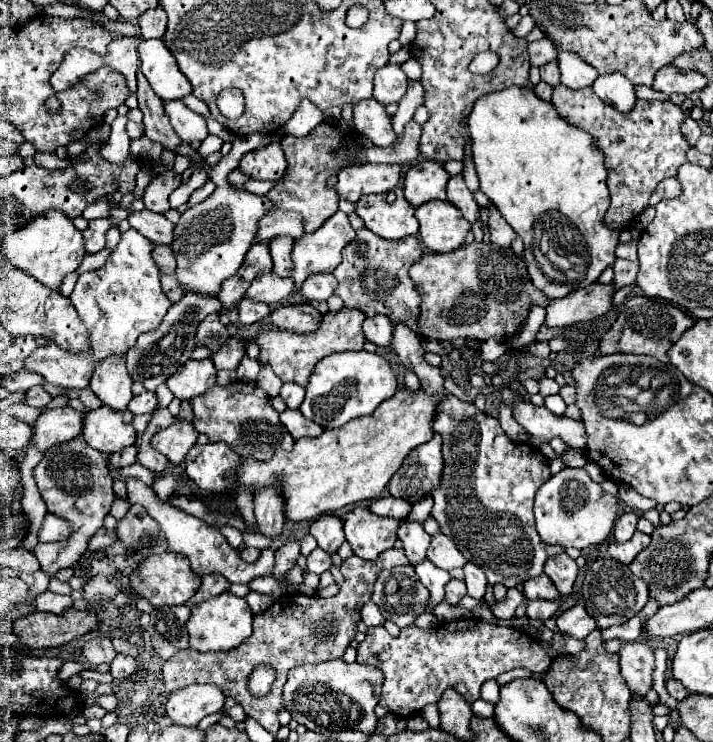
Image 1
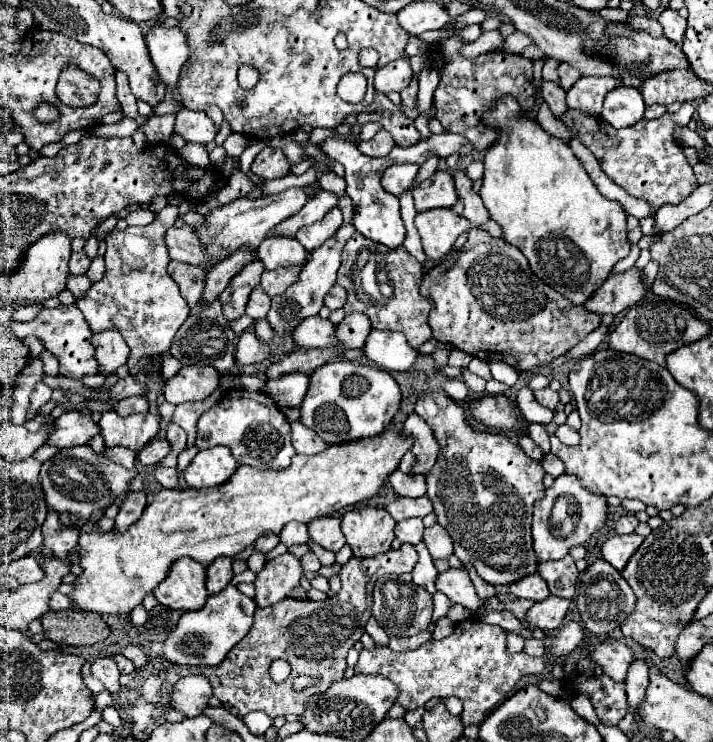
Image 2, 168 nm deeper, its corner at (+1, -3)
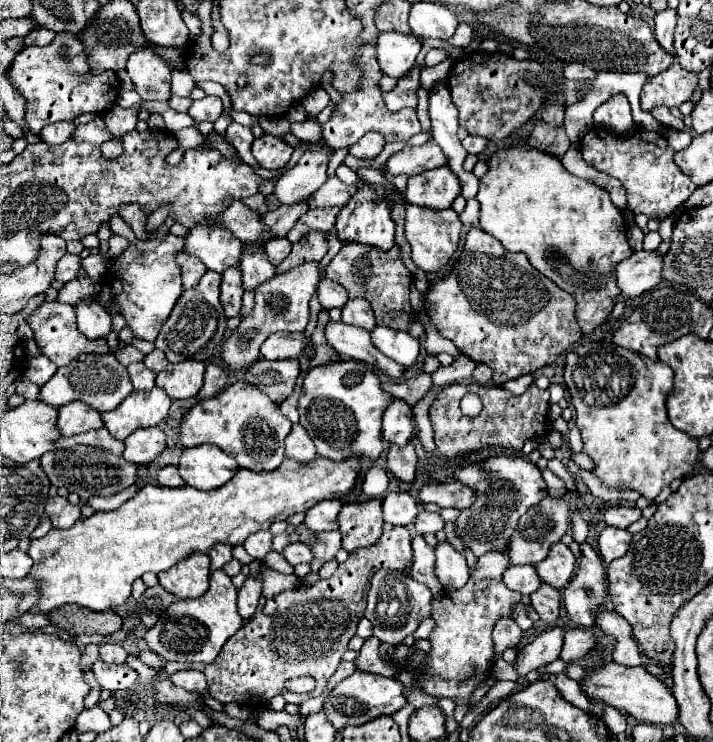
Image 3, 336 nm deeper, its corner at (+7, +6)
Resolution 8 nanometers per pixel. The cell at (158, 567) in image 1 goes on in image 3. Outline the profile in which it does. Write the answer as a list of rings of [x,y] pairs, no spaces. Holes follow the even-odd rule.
[[[194,552],[188,558],[182,558],[180,564],[164,570],[160,576],[160,584],[174,594],[176,598],[200,598],[208,590],[208,574],[210,574],[210,558],[208,554]]]

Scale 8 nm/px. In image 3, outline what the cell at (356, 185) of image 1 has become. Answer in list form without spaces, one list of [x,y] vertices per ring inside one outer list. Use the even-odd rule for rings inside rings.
[[[434,140],[418,148],[406,146],[402,152],[392,154],[386,162],[386,168],[392,174],[408,174],[408,176],[422,174],[438,166],[446,166],[446,156],[442,154],[442,148]]]

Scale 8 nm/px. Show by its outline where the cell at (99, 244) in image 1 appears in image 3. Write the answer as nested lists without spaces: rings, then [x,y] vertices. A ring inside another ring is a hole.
[[[64,254],[64,258],[56,266],[56,280],[60,282],[70,282],[76,278],[80,268],[80,256],[76,254]]]

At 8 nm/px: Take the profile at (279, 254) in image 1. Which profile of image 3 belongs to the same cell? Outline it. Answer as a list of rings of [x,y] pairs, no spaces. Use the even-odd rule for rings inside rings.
[[[274,238],[270,242],[266,242],[266,254],[268,254],[268,260],[272,266],[278,266],[288,254],[290,254],[290,240],[288,238]]]

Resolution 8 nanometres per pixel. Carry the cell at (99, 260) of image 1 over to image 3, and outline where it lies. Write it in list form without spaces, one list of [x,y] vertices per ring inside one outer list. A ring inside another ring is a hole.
[[[80,278],[80,280],[70,280],[64,284],[64,288],[58,292],[58,302],[74,304],[78,300],[86,300],[94,294],[94,282],[90,278]]]

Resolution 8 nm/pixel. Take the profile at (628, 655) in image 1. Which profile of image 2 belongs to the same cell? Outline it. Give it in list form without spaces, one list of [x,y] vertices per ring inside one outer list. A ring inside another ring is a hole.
[[[620,641],[612,643],[594,643],[588,647],[594,663],[598,663],[608,677],[614,681],[624,681],[628,667],[636,661],[634,651]]]

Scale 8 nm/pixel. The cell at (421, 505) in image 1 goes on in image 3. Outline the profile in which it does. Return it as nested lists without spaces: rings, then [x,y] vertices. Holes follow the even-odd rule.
[[[406,444],[402,448],[398,446],[390,446],[388,450],[388,470],[402,482],[414,482],[414,474],[416,474],[416,452],[414,452],[414,444]]]

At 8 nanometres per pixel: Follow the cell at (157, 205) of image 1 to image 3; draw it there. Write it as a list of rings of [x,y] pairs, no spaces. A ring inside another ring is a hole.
[[[138,204],[122,206],[122,216],[124,216],[126,224],[134,230],[134,234],[136,234],[136,238],[138,238],[138,240],[148,240],[148,234],[144,232],[146,216],[144,216],[144,212],[140,210],[140,206],[138,206]]]

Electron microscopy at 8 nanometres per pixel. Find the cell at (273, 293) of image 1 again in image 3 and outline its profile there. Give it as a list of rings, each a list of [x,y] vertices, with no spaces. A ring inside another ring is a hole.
[[[310,232],[302,240],[298,240],[286,260],[276,268],[276,272],[288,272],[294,266],[302,266],[302,262],[320,262],[328,252],[326,232]]]

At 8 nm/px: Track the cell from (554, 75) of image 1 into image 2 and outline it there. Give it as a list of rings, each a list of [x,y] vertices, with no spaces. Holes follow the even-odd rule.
[[[542,81],[542,97],[550,105],[550,109],[552,109],[552,113],[556,117],[560,117],[568,109],[566,91],[554,81]]]

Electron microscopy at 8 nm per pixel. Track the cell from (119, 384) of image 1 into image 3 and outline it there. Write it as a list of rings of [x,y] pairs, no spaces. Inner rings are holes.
[[[86,298],[74,304],[76,318],[78,318],[78,330],[96,340],[96,338],[106,338],[112,330],[112,316],[100,306],[98,300]]]

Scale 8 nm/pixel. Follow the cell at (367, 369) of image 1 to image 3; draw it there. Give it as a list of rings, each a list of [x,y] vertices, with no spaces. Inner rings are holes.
[[[346,360],[332,366],[316,366],[304,376],[298,396],[300,424],[314,440],[320,456],[332,462],[342,462],[352,456],[376,462],[384,450],[380,426],[384,406],[390,398],[390,394],[382,392],[378,374],[364,362]]]

